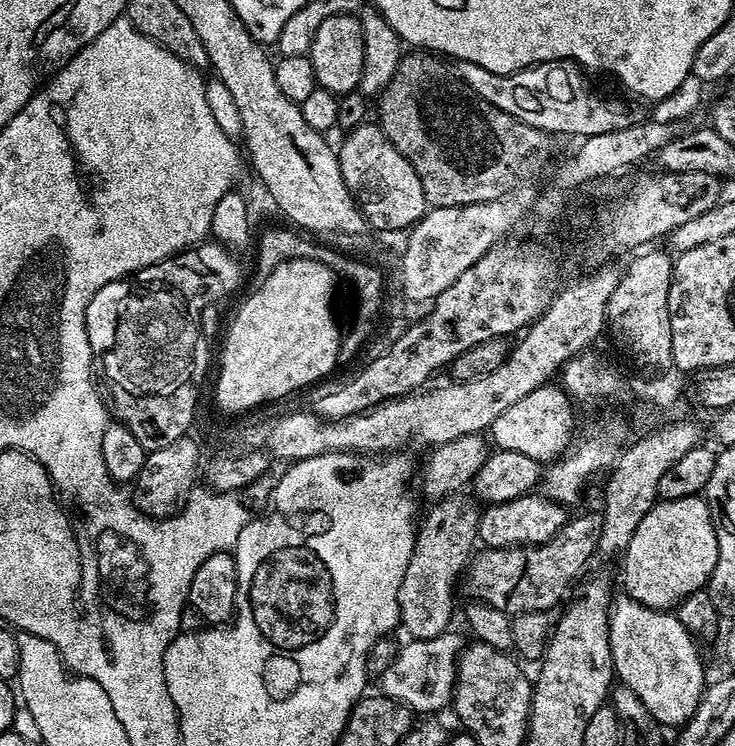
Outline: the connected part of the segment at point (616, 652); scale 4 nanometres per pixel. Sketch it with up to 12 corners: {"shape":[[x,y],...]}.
{"shape":[[617,599],[612,667],[662,726],[706,687],[697,641],[668,610]]}

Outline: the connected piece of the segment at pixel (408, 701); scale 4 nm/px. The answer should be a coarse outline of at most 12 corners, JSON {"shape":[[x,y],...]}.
{"shape":[[452,630],[409,639],[379,673],[379,691],[436,714],[456,688]]}

